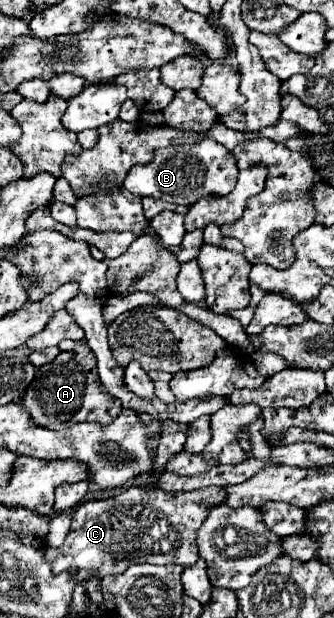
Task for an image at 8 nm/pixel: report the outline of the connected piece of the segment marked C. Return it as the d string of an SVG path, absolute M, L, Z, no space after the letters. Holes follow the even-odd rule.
M130 487L128 491L104 499L82 503L74 517L72 529L62 547L46 547L46 557L54 573L70 571L76 579L84 581L90 575L120 575L134 563L152 565L182 565L190 567L198 561L196 531L206 521L212 507L222 505L226 499L224 489L196 489L190 493L168 493L162 489ZM114 509L140 509L142 513L122 519L114 517Z

